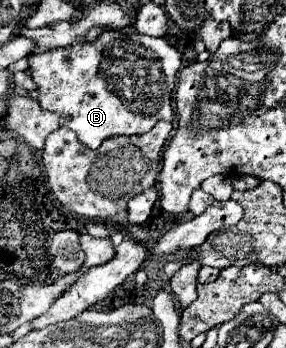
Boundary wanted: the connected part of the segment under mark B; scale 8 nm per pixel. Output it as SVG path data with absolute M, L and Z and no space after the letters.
M105 31L97 43L73 43L41 55L29 55L33 81L39 87L39 105L59 115L59 123L71 129L81 143L97 149L113 135L141 135L157 121L173 121L171 97L181 53L161 37L123 35Z

